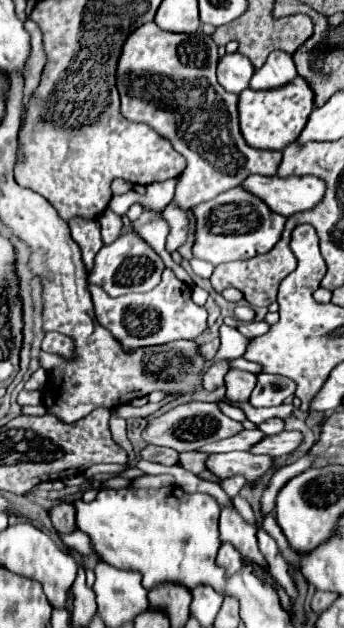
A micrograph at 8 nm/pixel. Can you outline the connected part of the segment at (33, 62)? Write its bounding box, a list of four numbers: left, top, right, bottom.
[24,19,46,109]

